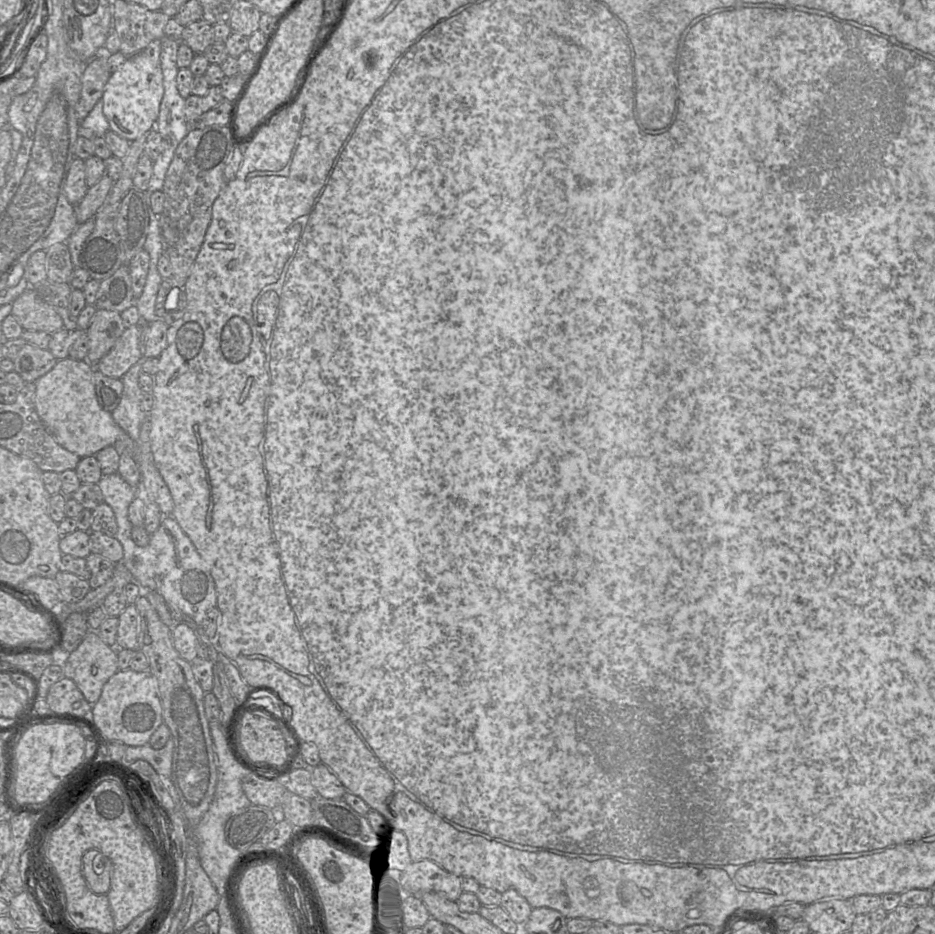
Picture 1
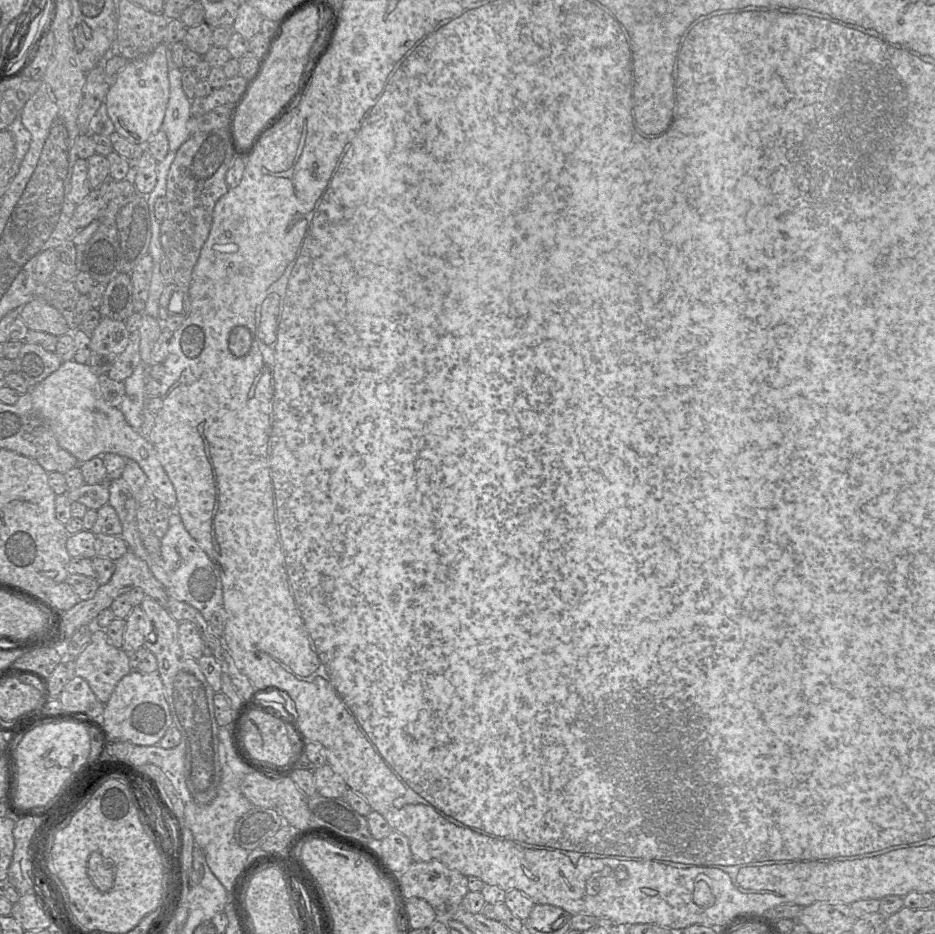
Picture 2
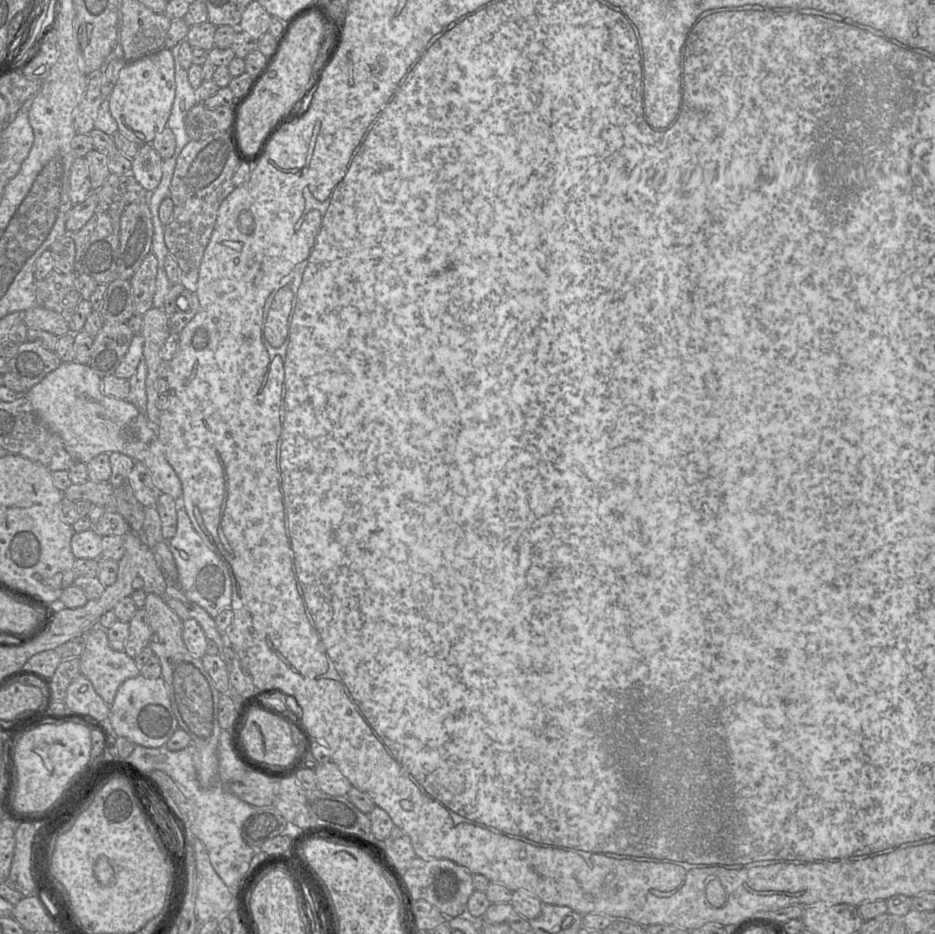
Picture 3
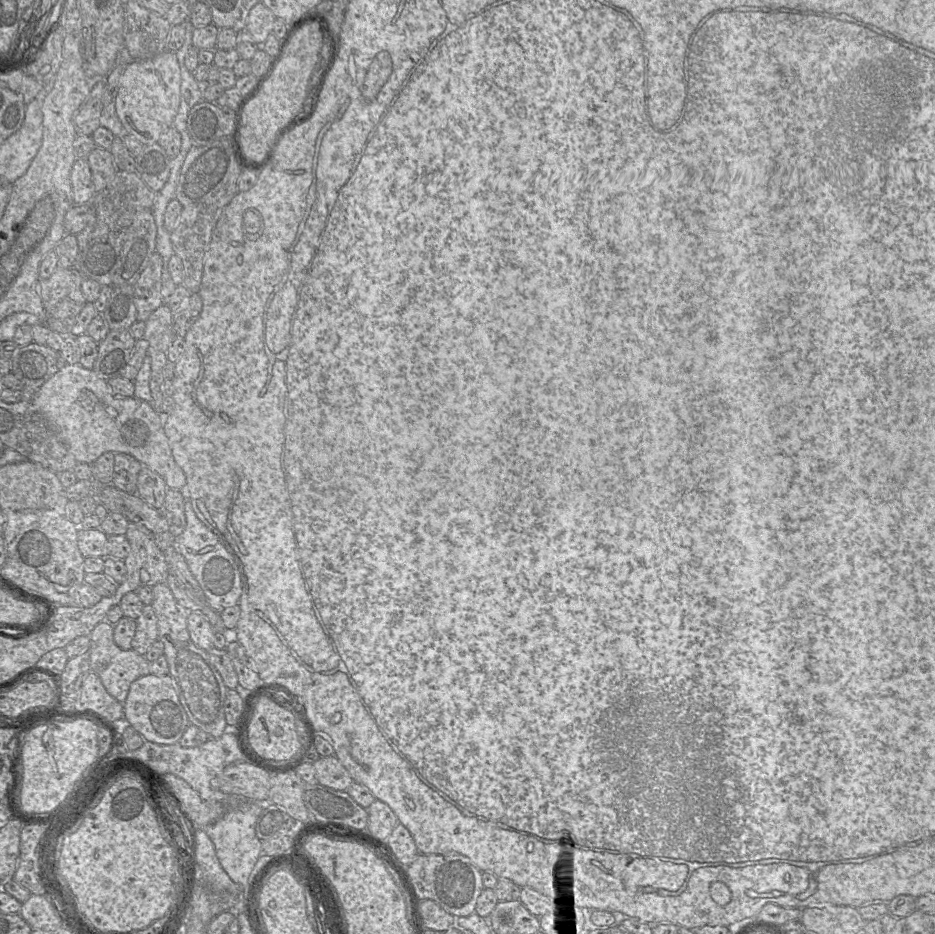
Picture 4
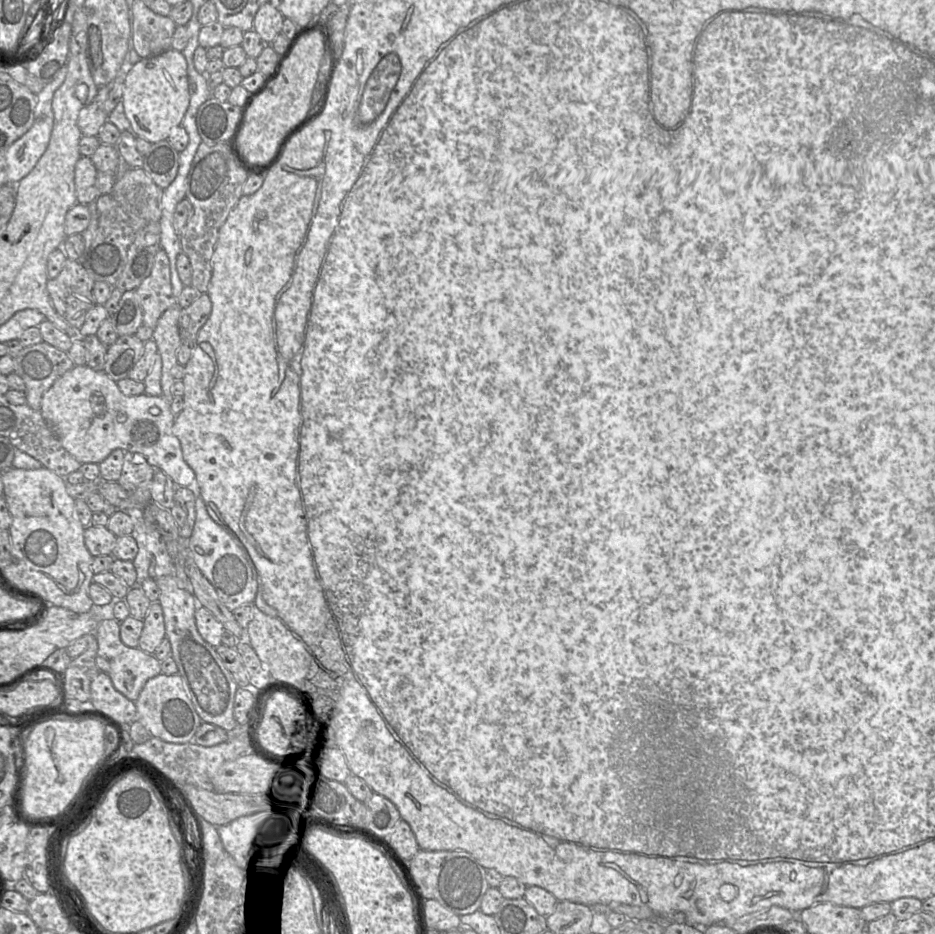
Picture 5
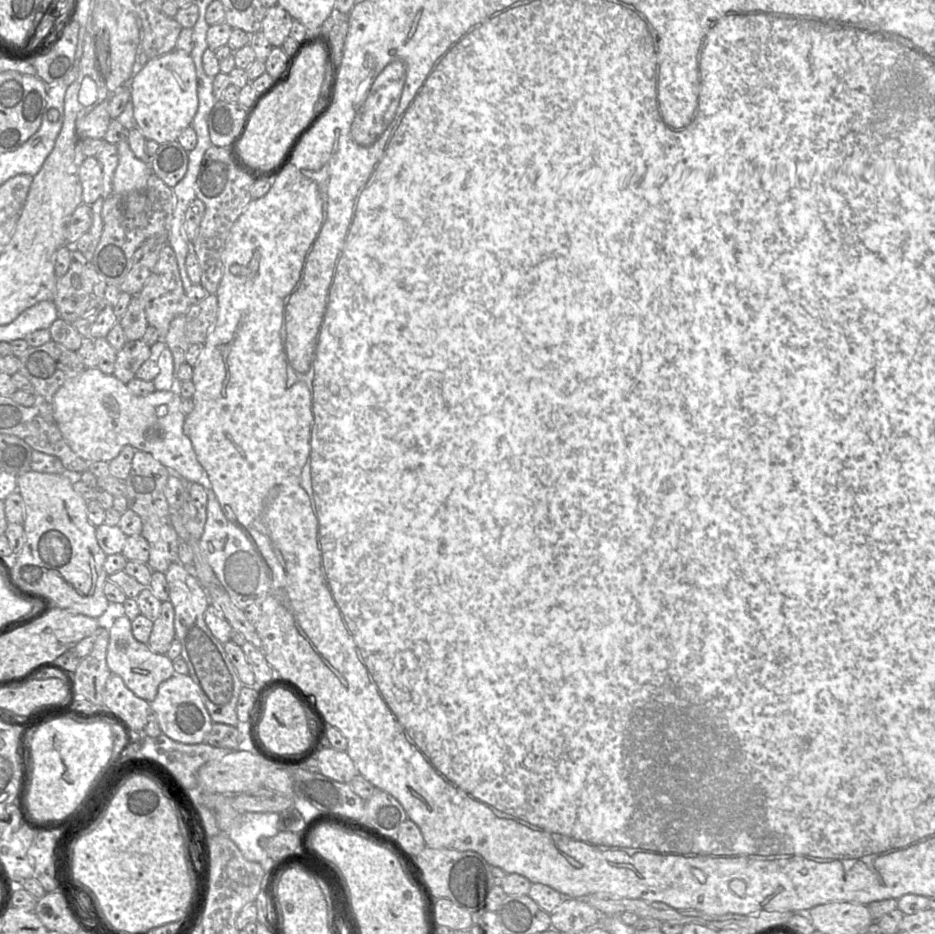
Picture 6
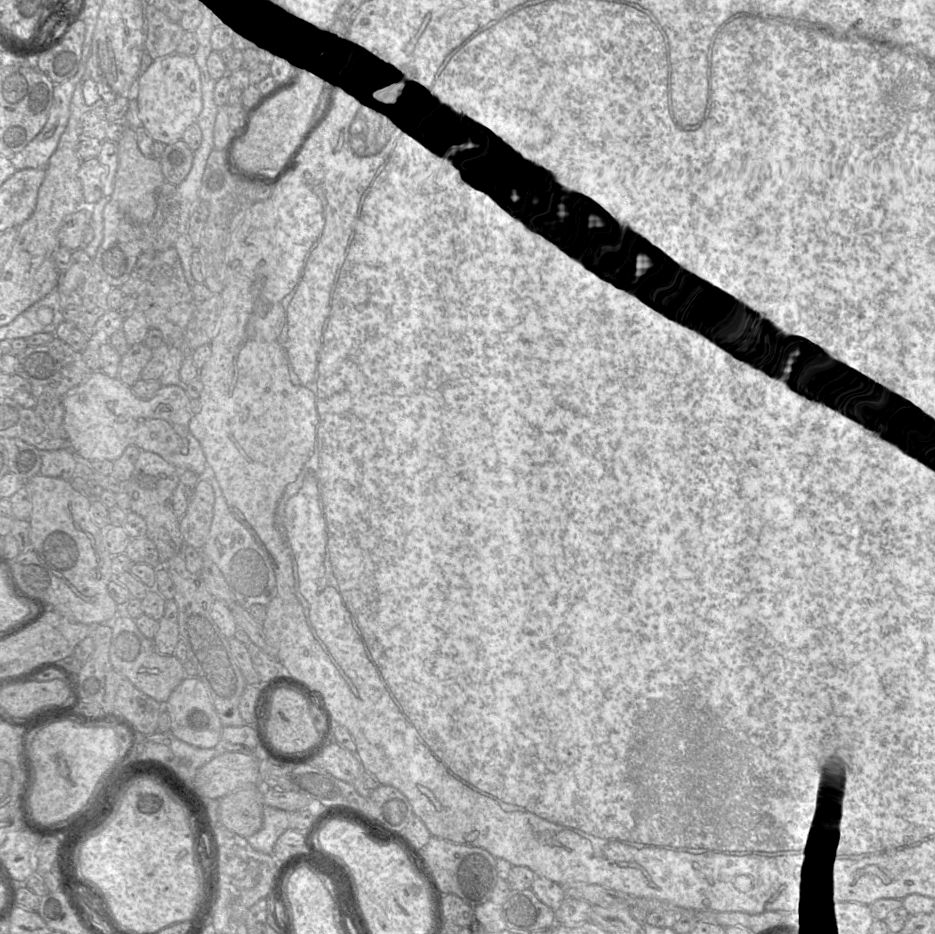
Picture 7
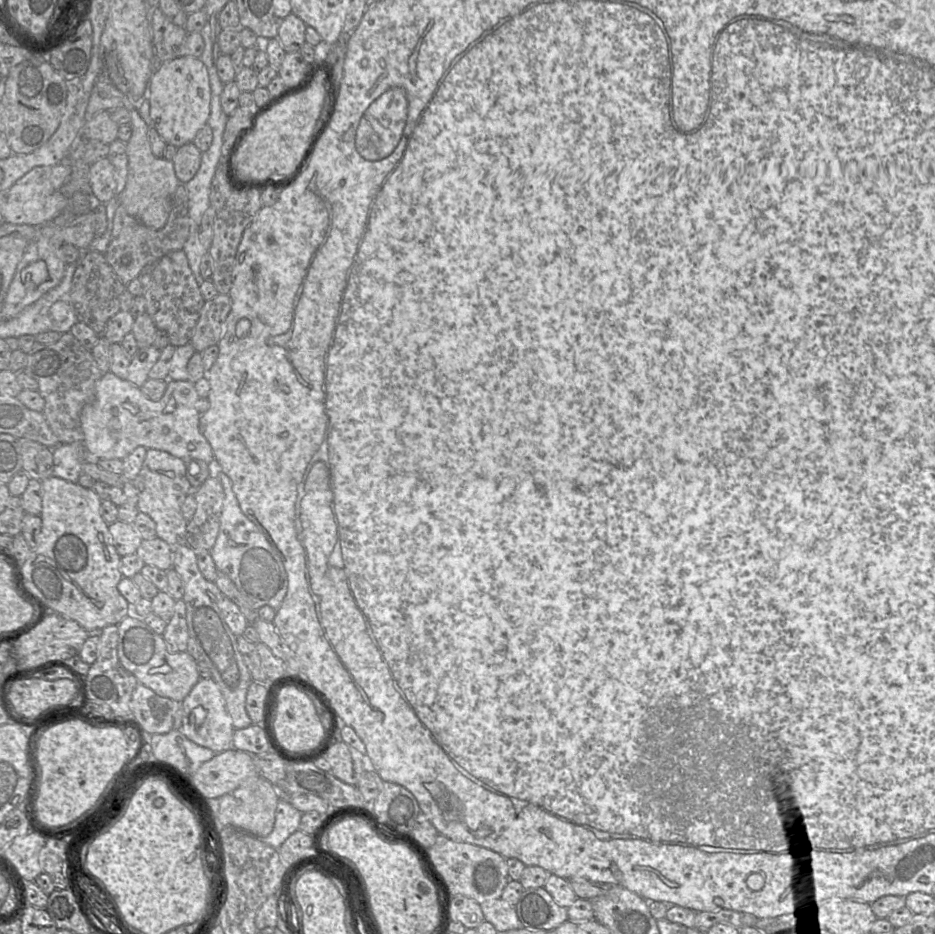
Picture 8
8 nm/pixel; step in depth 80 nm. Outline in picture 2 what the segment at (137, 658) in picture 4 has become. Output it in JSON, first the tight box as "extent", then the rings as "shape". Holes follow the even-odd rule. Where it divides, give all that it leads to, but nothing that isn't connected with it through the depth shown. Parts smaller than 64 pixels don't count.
{"extent":[74,628,132,704],"shape":[[[94,628],[90,641],[74,660],[75,675],[89,684],[103,704],[107,703],[117,683],[132,671],[128,654],[110,645],[105,629],[101,628]]]}

